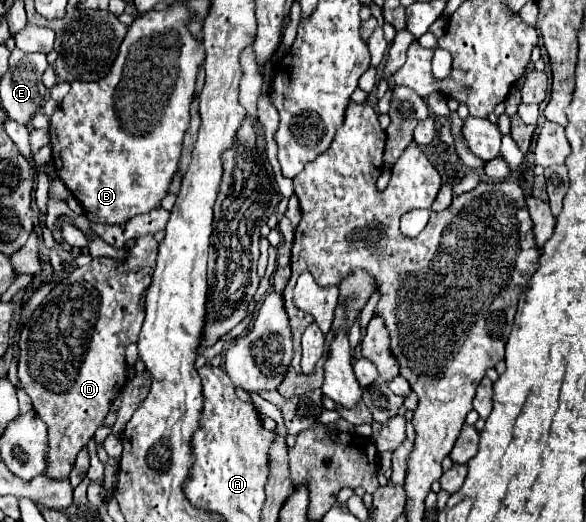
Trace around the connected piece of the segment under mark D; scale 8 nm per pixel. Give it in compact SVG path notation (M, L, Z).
M153 235L135 237L123 261L109 257L95 257L87 267L75 267L33 311L31 319L21 331L19 381L25 393L33 399L35 413L47 425L47 469L49 479L67 479L75 465L75 457L83 445L93 437L109 413L109 403L125 385L125 347L137 341L145 311L141 309L141 295L149 287L157 257L157 241Z

